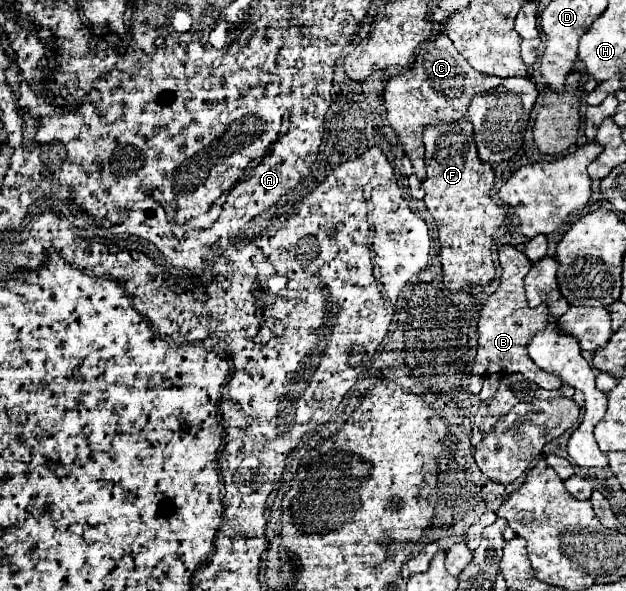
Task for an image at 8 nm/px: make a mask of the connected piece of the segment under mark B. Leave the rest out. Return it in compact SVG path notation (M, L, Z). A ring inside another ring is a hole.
M502 245L500 251L500 267L502 277L498 289L488 297L480 311L478 321L478 353L474 359L474 373L488 377L488 375L508 375L508 373L522 373L524 377L538 383L542 389L558 389L562 387L562 379L540 369L528 357L528 339L532 339L538 331L548 325L548 307L528 307L524 295L524 277L532 267L532 261L512 245Z

